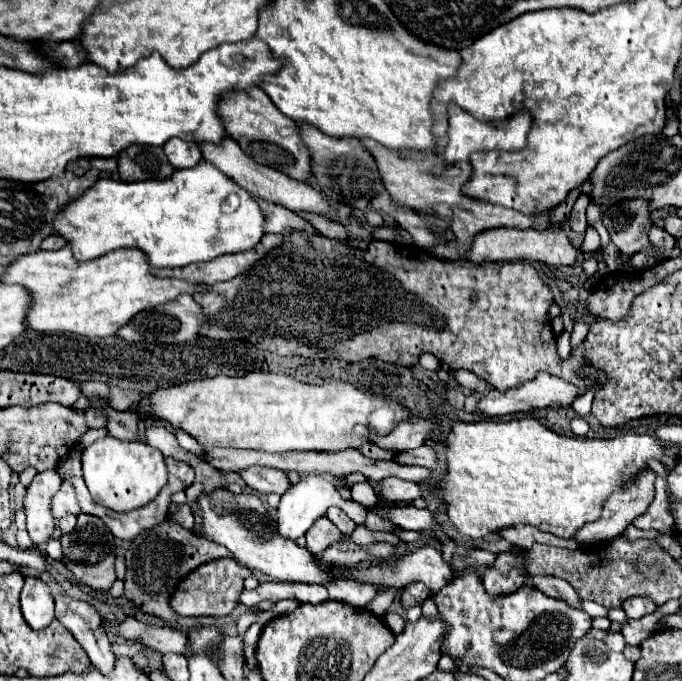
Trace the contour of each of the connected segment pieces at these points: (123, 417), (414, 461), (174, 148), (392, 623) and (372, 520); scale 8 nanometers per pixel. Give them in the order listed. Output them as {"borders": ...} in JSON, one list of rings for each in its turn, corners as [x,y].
{"borders":[[[[106,407],[106,429],[116,439],[136,439],[136,415],[134,411],[114,411]]],[[[422,445],[422,447],[416,447],[416,449],[412,449],[412,451],[396,453],[396,455],[394,455],[394,461],[400,463],[400,465],[420,465],[420,467],[432,469],[432,465],[434,465],[434,461],[436,461],[436,453],[434,453],[434,449],[430,449],[428,445]]],[[[170,139],[168,143],[164,143],[164,153],[176,169],[194,167],[194,165],[198,165],[198,161],[202,161],[198,145],[186,143],[182,139]]],[[[388,613],[384,617],[384,623],[388,625],[388,629],[394,633],[394,635],[400,635],[400,631],[404,629],[404,619],[398,615],[398,613]]],[[[372,511],[368,513],[364,525],[366,525],[370,531],[382,531],[382,533],[392,533],[392,527],[394,527],[392,523],[388,523],[386,519],[380,519],[380,517],[374,515]]]]}

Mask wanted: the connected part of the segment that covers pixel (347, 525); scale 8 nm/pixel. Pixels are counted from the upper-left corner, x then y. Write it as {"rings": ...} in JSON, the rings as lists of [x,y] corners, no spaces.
{"rings":[[[330,507],[328,513],[326,513],[326,517],[328,517],[344,535],[352,535],[352,531],[356,529],[356,523],[354,523],[342,509],[338,509],[338,507]]]}

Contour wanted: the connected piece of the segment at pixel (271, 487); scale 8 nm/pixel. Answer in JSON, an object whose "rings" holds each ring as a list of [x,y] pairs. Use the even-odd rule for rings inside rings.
{"rings":[[[250,467],[248,471],[242,471],[240,475],[248,483],[248,487],[252,487],[258,493],[278,493],[278,495],[284,495],[292,487],[292,483],[286,477],[286,473],[284,471],[276,471],[276,469]]]}

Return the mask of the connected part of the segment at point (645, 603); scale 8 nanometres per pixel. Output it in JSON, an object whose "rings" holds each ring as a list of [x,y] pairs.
{"rings":[[[632,597],[632,599],[626,599],[622,603],[622,609],[624,613],[628,615],[628,619],[640,619],[648,613],[652,613],[656,609],[656,605],[652,603],[652,599],[644,599],[644,597]]]}

